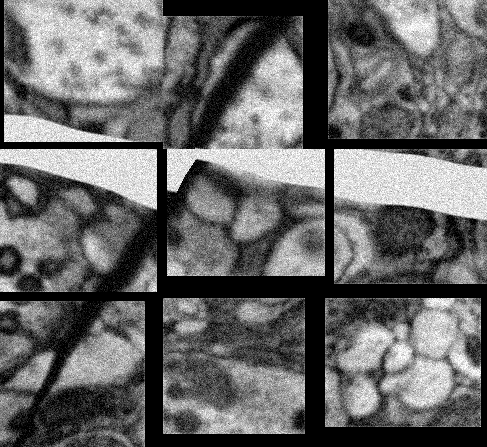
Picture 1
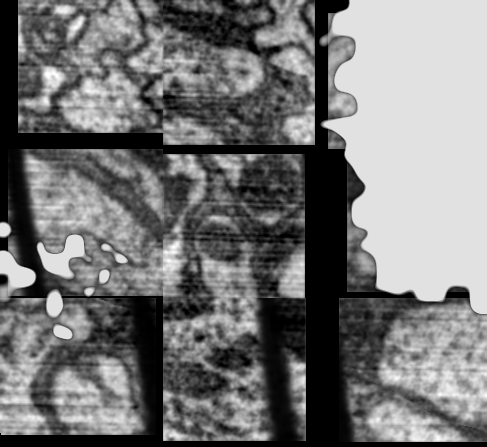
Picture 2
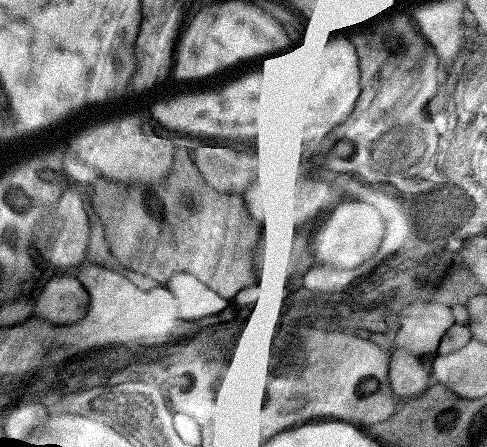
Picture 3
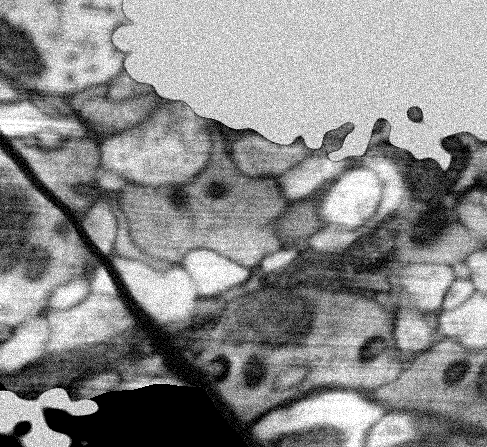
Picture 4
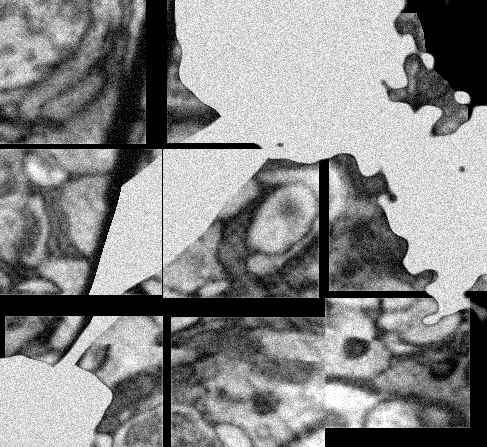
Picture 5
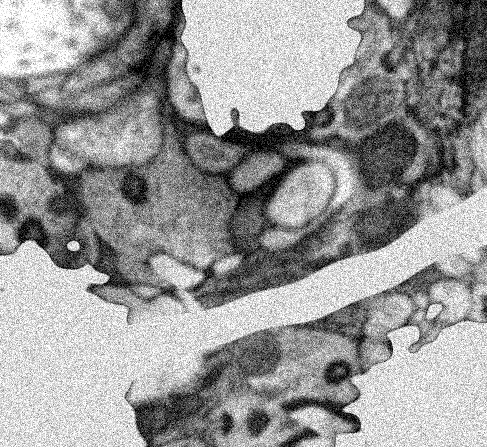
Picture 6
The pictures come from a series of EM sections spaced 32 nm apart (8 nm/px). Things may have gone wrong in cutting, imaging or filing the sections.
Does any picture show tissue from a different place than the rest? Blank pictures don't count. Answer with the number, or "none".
2

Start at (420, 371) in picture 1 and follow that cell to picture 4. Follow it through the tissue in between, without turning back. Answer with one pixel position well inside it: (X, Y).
(479, 323)

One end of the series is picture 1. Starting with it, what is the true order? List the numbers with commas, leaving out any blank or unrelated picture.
1, 5, 6, 3, 4

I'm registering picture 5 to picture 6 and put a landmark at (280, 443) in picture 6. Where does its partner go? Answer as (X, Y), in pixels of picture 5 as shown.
(295, 428)

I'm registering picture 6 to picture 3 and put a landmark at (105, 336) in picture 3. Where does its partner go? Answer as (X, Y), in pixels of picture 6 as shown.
(139, 396)

